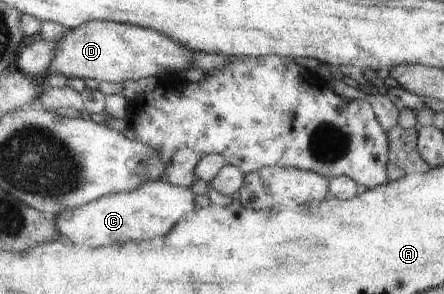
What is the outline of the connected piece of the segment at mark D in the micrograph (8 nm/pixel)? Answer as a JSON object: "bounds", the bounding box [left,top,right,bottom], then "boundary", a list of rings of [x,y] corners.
{"bounds":[47,21,194,86],"boundary":[[[90,21],[66,30],[60,37],[58,50],[47,72],[60,74],[67,79],[97,80],[102,86],[130,79],[157,77],[162,72],[168,72],[171,78],[181,78],[183,71],[190,69],[192,56],[194,52],[188,46],[150,28],[110,21]]]}

